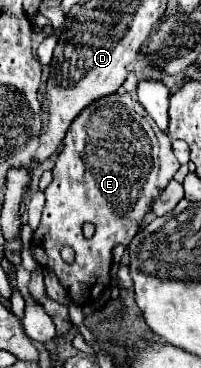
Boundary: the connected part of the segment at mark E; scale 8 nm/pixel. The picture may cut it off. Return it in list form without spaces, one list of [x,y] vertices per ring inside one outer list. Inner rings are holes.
[[[108,94],[104,98],[98,98],[72,120],[72,126],[64,136],[62,150],[52,170],[54,180],[44,190],[46,206],[42,212],[42,222],[32,238],[34,248],[38,246],[42,252],[32,254],[40,266],[56,272],[58,280],[76,304],[90,304],[106,290],[106,286],[110,284],[108,272],[112,264],[112,248],[116,244],[126,246],[134,238],[144,214],[148,212],[148,206],[152,204],[154,194],[160,194],[164,190],[179,167],[172,151],[172,140],[166,132],[158,130],[146,110],[130,94]],[[84,222],[92,222],[96,226],[96,234],[90,240],[86,240],[82,234]],[[64,246],[70,246],[76,252],[76,260],[72,264],[66,264],[60,256],[60,250]]]

